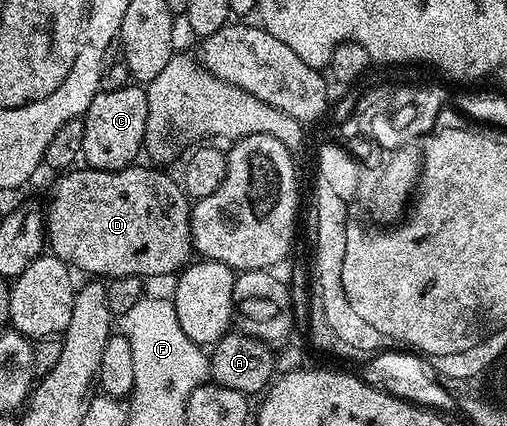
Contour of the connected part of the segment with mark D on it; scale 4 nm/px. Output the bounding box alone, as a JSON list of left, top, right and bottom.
[46,163,194,279]

